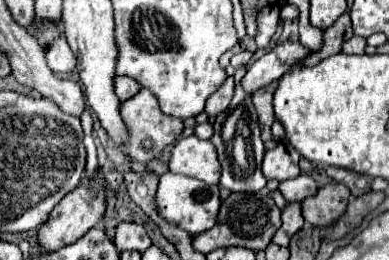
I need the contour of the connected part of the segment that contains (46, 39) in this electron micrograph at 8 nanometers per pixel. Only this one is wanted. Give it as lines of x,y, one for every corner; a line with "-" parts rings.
34,23
34,25
30,27
30,31
36,33
36,37
40,39
40,43
42,43
46,49
48,49
48,47
52,45
52,41
58,37
58,25
54,25
54,23
42,23
42,25

